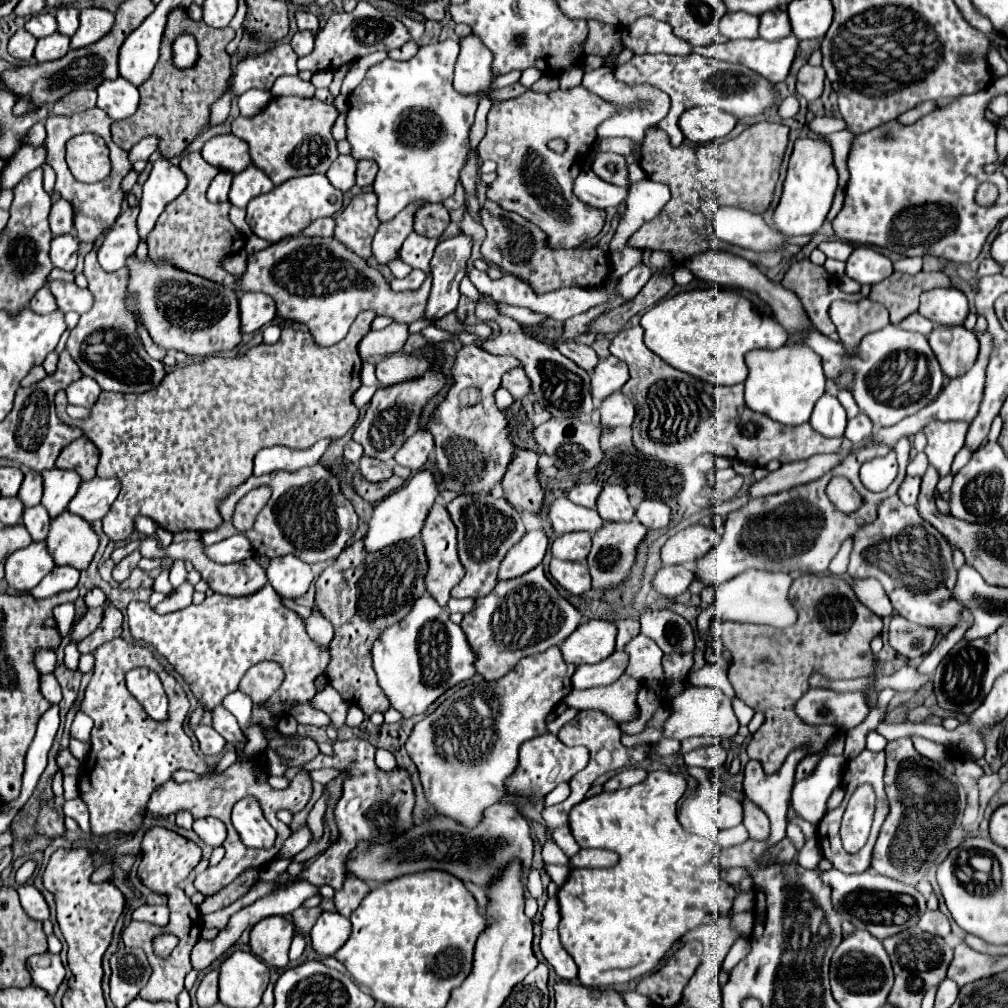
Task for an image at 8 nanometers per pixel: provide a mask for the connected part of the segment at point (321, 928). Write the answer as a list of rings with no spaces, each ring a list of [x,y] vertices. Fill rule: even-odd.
[[[322,912],[310,930],[312,946],[320,956],[332,956],[350,936],[350,920],[338,912]]]

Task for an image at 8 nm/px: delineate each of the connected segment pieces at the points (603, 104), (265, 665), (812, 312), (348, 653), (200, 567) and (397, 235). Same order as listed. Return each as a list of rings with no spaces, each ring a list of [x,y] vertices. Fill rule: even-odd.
[[[582,84],[568,90],[558,88],[548,94],[536,94],[528,90],[518,98],[494,104],[488,114],[486,136],[478,146],[480,158],[488,158],[498,164],[498,170],[496,170],[498,178],[496,182],[490,184],[488,198],[500,204],[504,210],[518,212],[524,218],[532,220],[536,226],[540,226],[548,234],[548,242],[552,248],[558,248],[560,244],[584,244],[594,236],[598,236],[598,232],[604,226],[606,212],[576,200],[576,196],[572,194],[572,180],[578,176],[578,170],[572,170],[572,164],[582,164],[586,160],[586,154],[596,142],[596,126],[612,114],[616,114],[616,106],[608,104],[606,100],[600,100],[600,96],[596,96],[594,92],[588,92]],[[554,138],[560,138],[566,142],[564,152],[554,152],[548,148],[548,142]]]
[[[260,662],[260,664],[254,664],[244,674],[244,678],[242,678],[240,686],[238,686],[244,694],[248,694],[254,700],[254,714],[252,714],[252,718],[256,722],[260,722],[264,728],[274,726],[278,722],[276,716],[268,714],[262,708],[262,704],[278,690],[282,680],[284,680],[284,670],[276,662]]]
[[[808,258],[792,264],[792,268],[784,276],[784,288],[800,298],[802,308],[808,314],[810,322],[826,336],[832,336],[836,332],[836,326],[828,316],[830,304],[838,298],[850,302],[858,302],[864,298],[860,292],[858,294],[842,292],[838,280],[830,276],[822,266],[812,264]]]
[[[420,536],[412,540],[402,540],[400,544],[390,544],[388,548],[382,548],[380,552],[364,552],[364,538],[350,544],[316,580],[316,608],[318,612],[332,622],[334,626],[334,640],[330,644],[330,662],[326,668],[326,676],[330,680],[330,686],[340,692],[340,696],[356,704],[364,710],[366,716],[372,712],[386,712],[390,708],[390,702],[382,688],[376,682],[376,672],[372,668],[372,644],[384,632],[388,626],[400,622],[412,608],[412,604],[426,594],[426,572],[428,572],[428,560],[424,552],[424,542]]]
[[[196,540],[170,544],[164,554],[172,560],[190,560],[202,578],[210,584],[212,592],[228,596],[248,596],[262,588],[266,580],[266,570],[256,560],[244,560],[236,564],[216,564],[206,558],[204,544]]]
[[[418,200],[410,206],[406,206],[406,210],[402,210],[390,222],[380,224],[380,228],[374,236],[374,242],[372,242],[372,252],[374,252],[374,256],[380,264],[386,264],[390,258],[398,256],[398,250],[400,250],[402,242],[412,232],[412,216],[414,216],[414,208],[418,204],[424,204],[424,202]]]

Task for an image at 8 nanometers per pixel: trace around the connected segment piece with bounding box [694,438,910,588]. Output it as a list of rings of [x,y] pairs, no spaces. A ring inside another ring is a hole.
[[[900,438],[894,448],[888,448],[884,444],[876,442],[866,442],[858,450],[846,454],[836,468],[828,470],[822,478],[812,480],[808,484],[796,486],[786,492],[778,492],[772,496],[766,496],[764,500],[750,500],[746,506],[742,506],[736,512],[730,512],[726,518],[726,530],[720,538],[720,542],[698,560],[696,564],[696,580],[702,582],[706,588],[718,588],[720,584],[732,580],[734,576],[742,574],[744,570],[756,568],[756,570],[768,570],[768,572],[792,572],[792,570],[802,570],[802,572],[826,572],[830,560],[836,556],[840,544],[852,536],[862,524],[870,524],[876,520],[876,510],[882,500],[892,496],[904,476],[906,476],[906,466],[910,460],[910,442],[908,438]],[[890,450],[896,452],[898,456],[898,476],[896,480],[884,490],[884,492],[870,492],[862,486],[858,478],[858,470],[866,460],[872,460],[876,456],[886,456]],[[832,476],[844,476],[852,480],[852,486],[858,490],[862,496],[862,504],[854,512],[842,512],[834,508],[826,496],[826,484],[830,482]]]

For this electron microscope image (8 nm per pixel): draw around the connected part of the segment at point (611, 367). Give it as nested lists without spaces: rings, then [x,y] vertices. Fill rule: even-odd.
[[[608,356],[606,360],[600,360],[594,368],[592,376],[592,398],[604,400],[612,392],[620,390],[622,384],[628,380],[628,368],[624,362],[620,362],[614,356]]]

